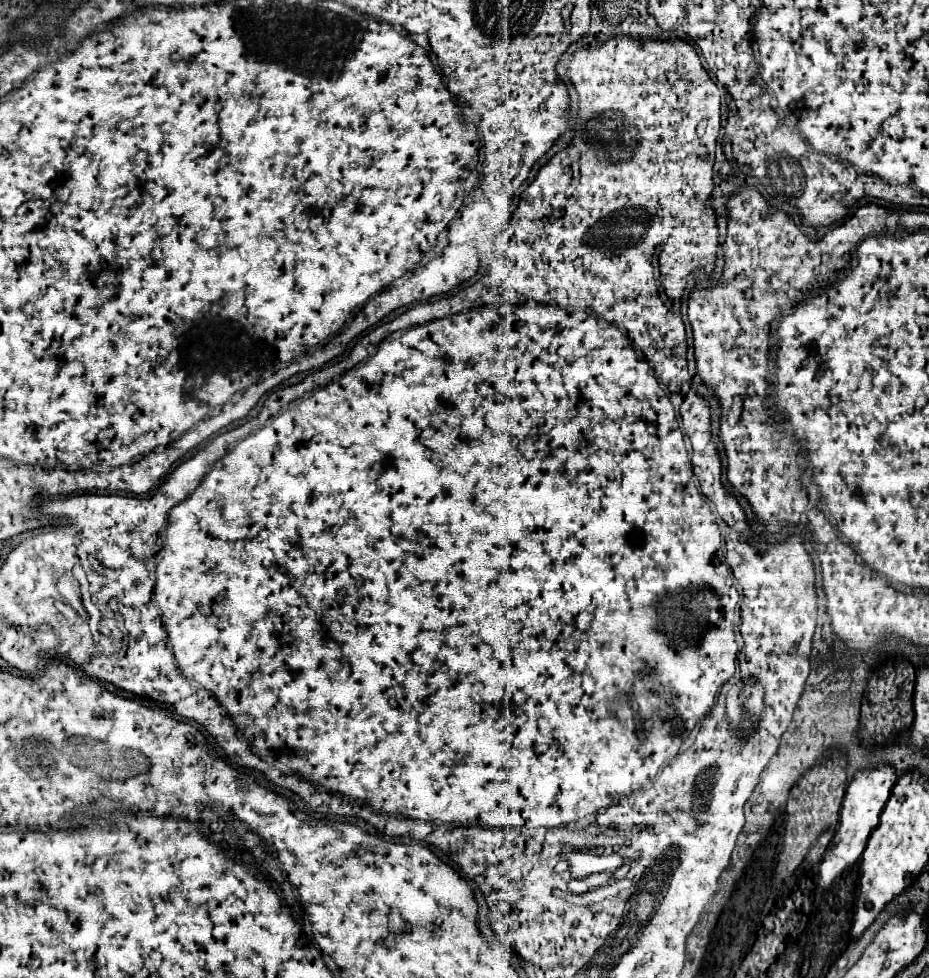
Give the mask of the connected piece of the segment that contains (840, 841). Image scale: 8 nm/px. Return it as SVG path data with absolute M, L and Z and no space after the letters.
M874 765L870 769L860 769L854 779L850 781L848 789L846 789L846 797L840 809L840 825L838 831L830 843L830 847L826 849L824 861L820 865L818 871L818 887L828 887L844 869L848 869L852 863L856 863L856 859L862 855L866 841L870 837L870 831L876 829L880 813L892 793L892 787L896 783L896 771L892 765Z

